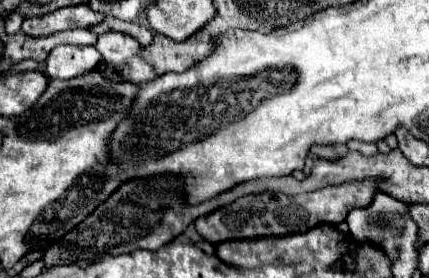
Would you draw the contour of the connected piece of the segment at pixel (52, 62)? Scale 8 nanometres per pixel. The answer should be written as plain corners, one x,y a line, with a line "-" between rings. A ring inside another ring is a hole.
59,45
51,49
45,61
45,71
51,79
71,79
85,71
95,69
99,63
101,63
101,53
91,45
87,47

